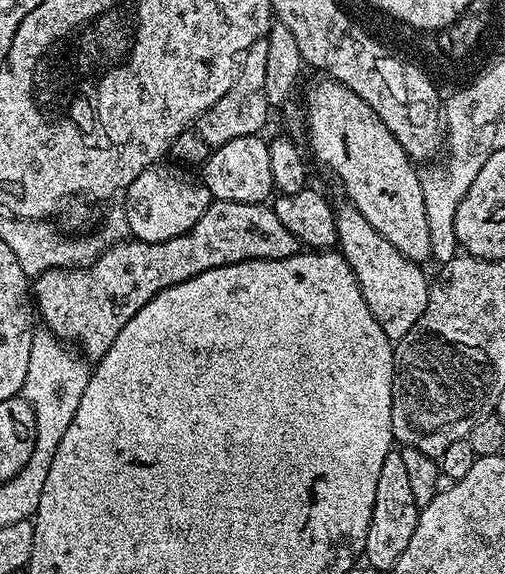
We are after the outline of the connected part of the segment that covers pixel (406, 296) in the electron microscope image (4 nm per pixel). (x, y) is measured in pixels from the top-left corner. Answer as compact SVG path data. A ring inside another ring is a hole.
M350 204L338 207L335 223L339 233L338 249L349 264L349 268L355 273L355 279L361 288L369 312L373 312L375 323L383 329L387 338L392 340L403 338L405 332L409 332L409 328L413 328L417 320L421 320L421 312L425 312L429 278L428 275L427 278L423 275L424 267L418 262L411 262L405 256L401 256L401 252L397 252L397 248L393 248L393 244L389 244L389 240L385 240L381 232L374 230L365 220L365 216L361 216L361 212L357 212Z

